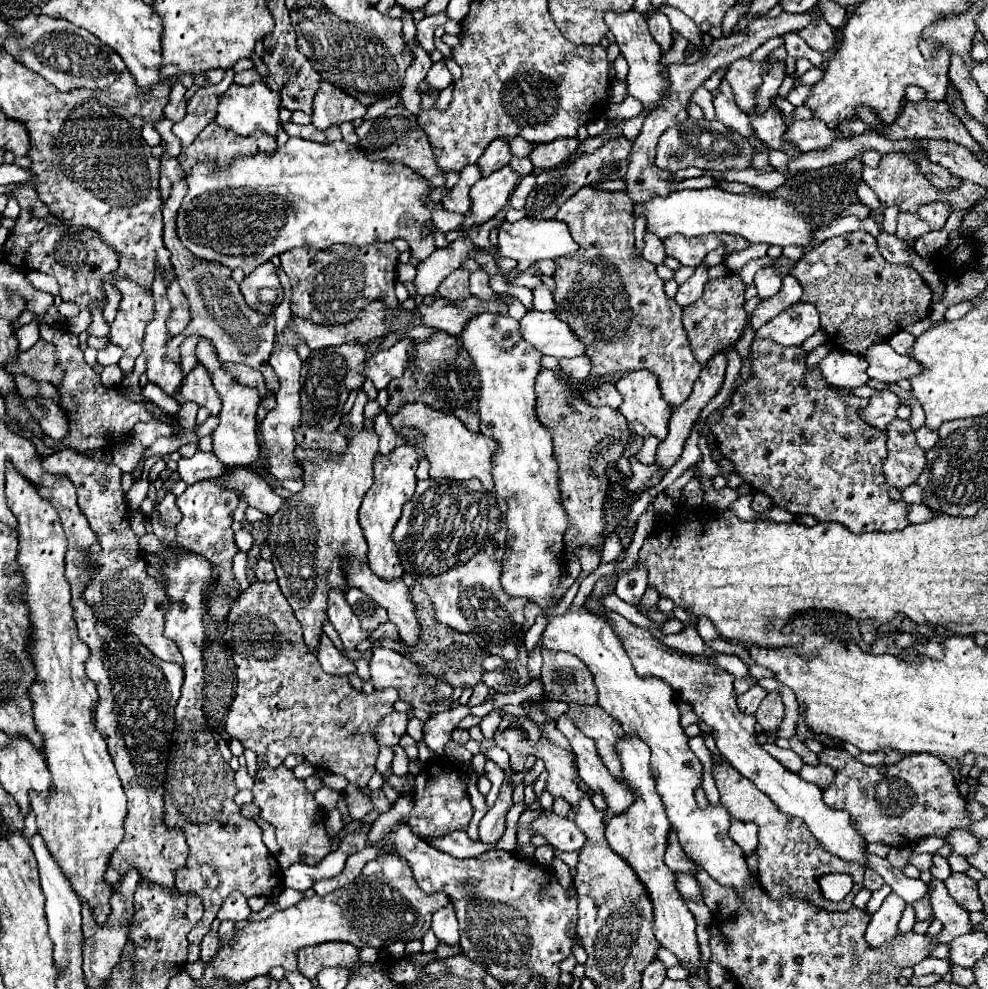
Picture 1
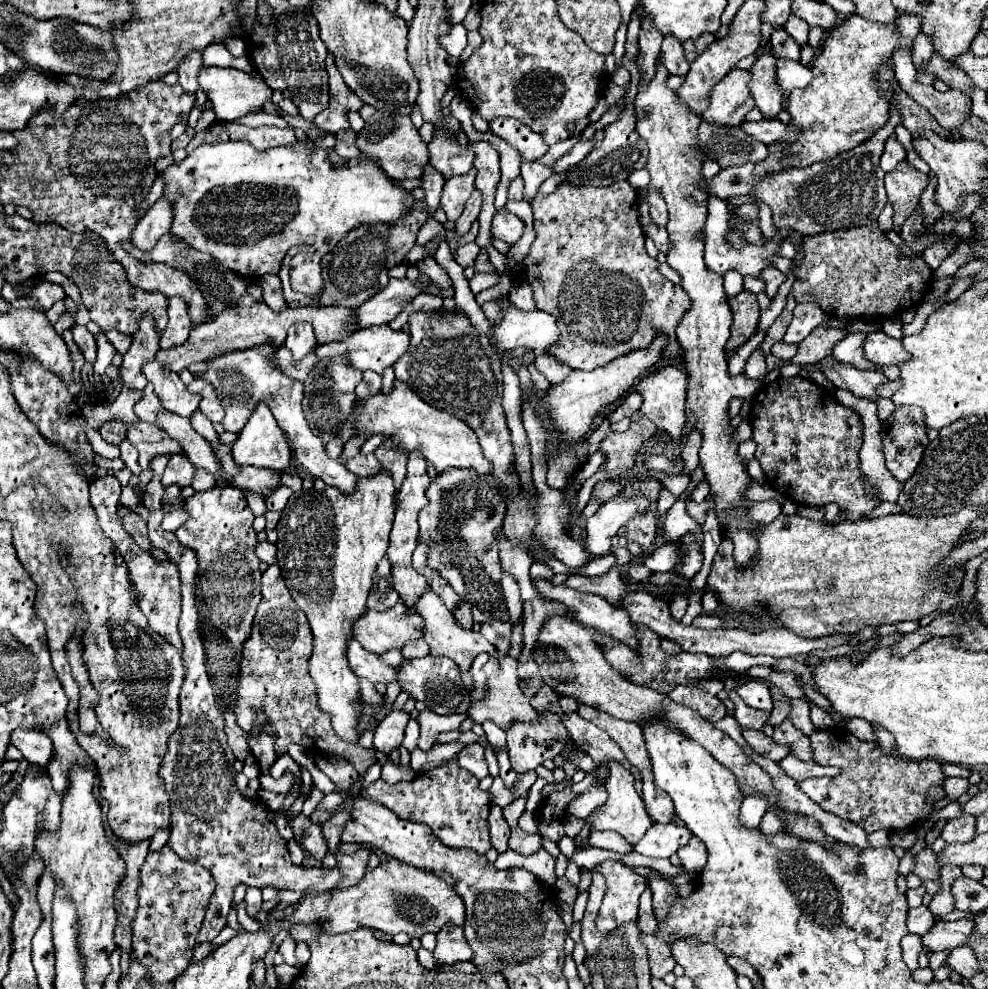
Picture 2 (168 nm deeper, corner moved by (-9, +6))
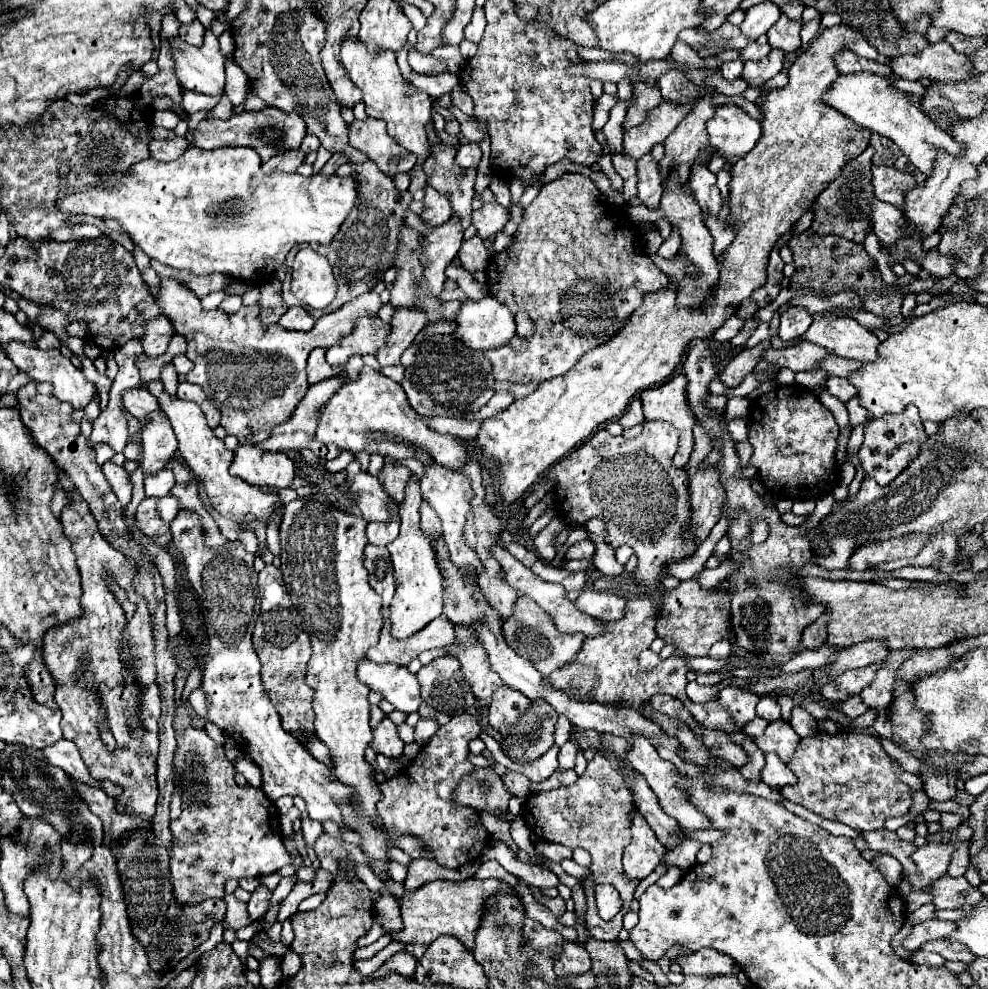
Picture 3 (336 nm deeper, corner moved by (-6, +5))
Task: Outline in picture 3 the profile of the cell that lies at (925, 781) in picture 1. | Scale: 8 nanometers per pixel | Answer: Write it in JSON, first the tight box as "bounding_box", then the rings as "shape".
{"bounding_box":[781,732,913,832],"shape":[[[815,732],[801,740],[789,768],[795,770],[801,782],[781,788],[781,796],[785,800],[797,802],[827,820],[847,824],[857,832],[883,828],[887,818],[909,814],[913,802],[913,790],[895,774],[893,760],[883,750],[881,740],[865,732]]]}

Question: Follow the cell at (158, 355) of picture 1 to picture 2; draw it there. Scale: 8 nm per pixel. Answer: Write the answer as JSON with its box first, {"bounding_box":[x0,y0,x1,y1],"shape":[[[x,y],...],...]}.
{"bounding_box":[142,359,200,417],"shape":[[[152,359],[142,369],[144,377],[154,385],[154,393],[158,395],[164,409],[174,411],[182,417],[192,417],[194,411],[198,411],[200,397],[186,391],[186,385],[180,381],[180,377],[172,371],[166,371],[166,367]]]}

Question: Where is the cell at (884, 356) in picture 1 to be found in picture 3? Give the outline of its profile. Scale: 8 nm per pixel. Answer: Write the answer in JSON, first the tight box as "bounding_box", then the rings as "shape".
{"bounding_box":[803,312,879,362],"shape":[[[817,312],[813,314],[813,324],[803,334],[803,338],[827,350],[837,350],[835,354],[843,358],[859,362],[879,360],[877,336],[853,318],[839,318],[829,312]]]}

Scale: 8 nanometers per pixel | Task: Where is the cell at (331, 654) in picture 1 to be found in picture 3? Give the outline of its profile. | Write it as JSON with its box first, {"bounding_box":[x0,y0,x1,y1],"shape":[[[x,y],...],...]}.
{"bounding_box":[357,658,423,712],"shape":[[[361,658],[357,676],[367,688],[383,694],[383,698],[401,712],[417,712],[419,704],[423,702],[419,696],[419,682],[405,666],[377,664],[369,658]]]}

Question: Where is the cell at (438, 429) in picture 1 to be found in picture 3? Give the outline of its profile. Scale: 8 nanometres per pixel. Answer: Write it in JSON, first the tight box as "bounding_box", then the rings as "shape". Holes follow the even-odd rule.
{"bounding_box":[315,366,469,470],"shape":[[[365,366],[361,370],[361,376],[357,382],[347,382],[325,406],[325,412],[321,414],[321,422],[317,426],[315,438],[323,444],[337,444],[341,450],[349,450],[353,454],[367,452],[367,454],[381,454],[389,456],[393,460],[405,460],[405,458],[417,458],[423,464],[437,462],[447,466],[449,470],[461,470],[469,462],[469,450],[465,442],[459,436],[451,434],[439,434],[433,428],[425,424],[425,418],[419,416],[411,404],[407,402],[407,396],[401,388],[401,384],[393,382],[391,378],[383,376],[381,372],[371,370]],[[367,434],[383,434],[381,440],[371,440]],[[391,438],[399,438],[403,442],[395,442]],[[407,442],[407,444],[405,444]],[[417,446],[421,450],[427,450],[425,454],[417,452]]]}

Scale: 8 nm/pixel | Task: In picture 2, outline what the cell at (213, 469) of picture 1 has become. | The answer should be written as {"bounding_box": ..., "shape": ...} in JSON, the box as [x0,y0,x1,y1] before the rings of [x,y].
{"bounding_box":[162,455,194,487],"shape":[[[174,455],[174,457],[170,457],[170,463],[162,475],[162,485],[164,487],[170,487],[170,485],[188,487],[192,475],[194,475],[194,465],[186,457]]]}

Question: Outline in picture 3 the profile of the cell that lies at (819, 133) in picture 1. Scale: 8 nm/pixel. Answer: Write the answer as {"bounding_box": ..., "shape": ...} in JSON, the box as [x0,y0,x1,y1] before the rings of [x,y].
{"bounding_box":[707,106,761,156],"shape":[[[719,106],[715,116],[707,122],[711,146],[723,156],[741,156],[753,150],[761,138],[761,122],[747,116],[737,106]]]}

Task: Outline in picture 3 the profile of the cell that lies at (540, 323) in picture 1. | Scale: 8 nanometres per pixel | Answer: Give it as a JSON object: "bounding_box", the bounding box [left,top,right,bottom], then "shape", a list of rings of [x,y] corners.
{"bounding_box":[455,296,517,350],"shape":[[[485,296],[477,302],[463,302],[457,314],[455,338],[461,338],[479,350],[493,350],[509,344],[515,330],[517,324],[513,312],[493,296]]]}

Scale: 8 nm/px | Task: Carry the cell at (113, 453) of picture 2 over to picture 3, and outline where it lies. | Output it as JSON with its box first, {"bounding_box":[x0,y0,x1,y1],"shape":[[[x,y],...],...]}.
{"bounding_box":[103,462,133,506],"shape":[[[105,462],[103,464],[103,474],[109,480],[109,484],[111,484],[115,496],[119,498],[119,502],[123,506],[127,506],[131,502],[131,488],[133,488],[127,470],[123,466],[113,464],[113,462]]]}

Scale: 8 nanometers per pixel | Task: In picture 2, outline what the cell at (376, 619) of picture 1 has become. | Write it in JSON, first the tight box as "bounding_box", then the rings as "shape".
{"bounding_box":[368,557,398,611],"shape":[[[384,557],[374,573],[374,587],[368,595],[368,609],[386,611],[398,603],[398,593],[392,589],[392,573],[390,573],[390,561]]]}

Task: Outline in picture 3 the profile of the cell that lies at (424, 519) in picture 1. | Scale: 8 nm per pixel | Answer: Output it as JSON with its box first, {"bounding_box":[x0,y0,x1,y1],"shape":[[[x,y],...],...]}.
{"bounding_box":[421,466,483,578],"shape":[[[425,466],[425,476],[421,478],[421,494],[423,498],[431,504],[431,508],[437,512],[439,520],[441,520],[441,528],[443,528],[443,540],[447,544],[449,550],[449,560],[461,570],[465,572],[467,566],[473,566],[475,574],[473,578],[483,574],[483,564],[477,556],[477,552],[465,542],[465,524],[467,524],[467,516],[471,512],[471,498],[475,496],[473,488],[471,488],[471,478],[461,474],[461,472],[453,472],[445,466]]]}

